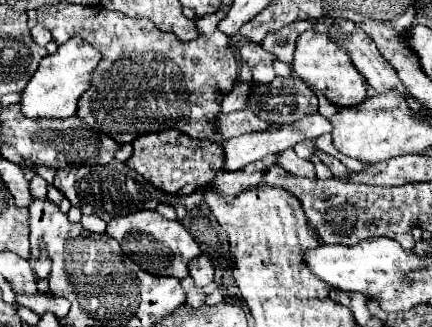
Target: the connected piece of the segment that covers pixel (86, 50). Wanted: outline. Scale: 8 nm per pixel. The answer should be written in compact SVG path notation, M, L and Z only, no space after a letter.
M80 37L68 39L64 45L58 47L54 55L46 55L40 61L32 79L28 81L28 85L20 93L20 109L24 117L30 119L72 117L76 113L76 99L88 89L90 75L96 69L98 61L100 61L100 53L92 45L86 45L86 41L82 41Z

